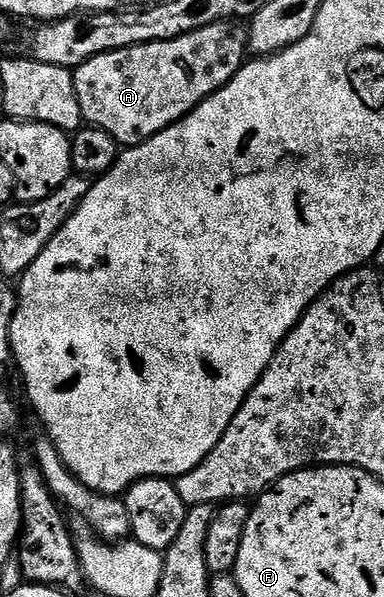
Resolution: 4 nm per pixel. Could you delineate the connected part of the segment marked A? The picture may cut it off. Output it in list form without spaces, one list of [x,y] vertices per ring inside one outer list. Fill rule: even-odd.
[[[218,21],[209,27],[201,27],[189,31],[189,35],[181,35],[177,39],[169,39],[168,41],[154,41],[153,43],[141,43],[133,47],[125,47],[117,51],[109,51],[97,55],[93,59],[89,59],[84,65],[79,65],[73,70],[75,75],[75,86],[77,87],[77,103],[81,103],[81,115],[84,122],[92,129],[100,129],[101,131],[109,131],[109,135],[113,135],[113,139],[121,147],[130,147],[132,145],[140,145],[143,141],[147,141],[153,135],[157,135],[161,131],[165,131],[173,123],[177,123],[185,115],[189,115],[196,109],[201,102],[209,99],[209,95],[213,95],[221,87],[225,87],[225,83],[229,83],[229,79],[233,79],[233,75],[237,75],[237,71],[243,66],[249,57],[249,33],[246,28],[243,29],[242,24],[235,21]]]

